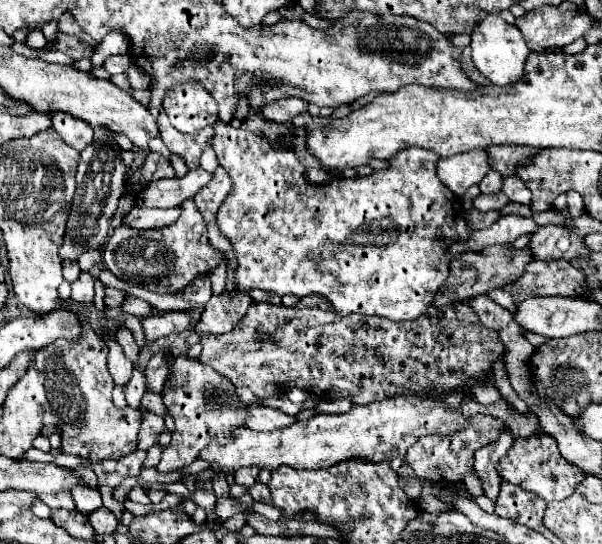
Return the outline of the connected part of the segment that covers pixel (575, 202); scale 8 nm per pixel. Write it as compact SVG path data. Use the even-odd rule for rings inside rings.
M574 191L568 193L568 209L570 209L572 217L578 217L584 213L584 201L582 201L580 193L574 193Z

